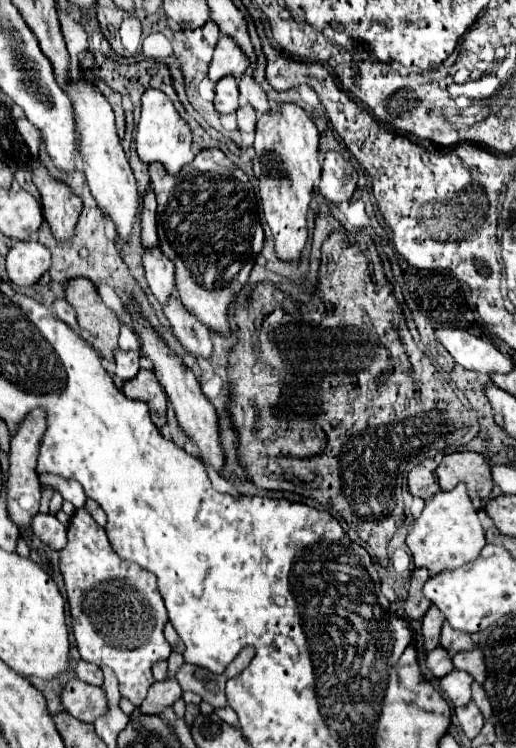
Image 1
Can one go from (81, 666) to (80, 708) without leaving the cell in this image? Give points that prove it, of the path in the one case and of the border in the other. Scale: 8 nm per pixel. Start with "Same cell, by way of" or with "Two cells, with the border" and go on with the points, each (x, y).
Two cells, with the border (77, 678), (81, 679), (82, 681), (85, 681), (86, 683), (90, 683), (90, 685), (101, 687)

